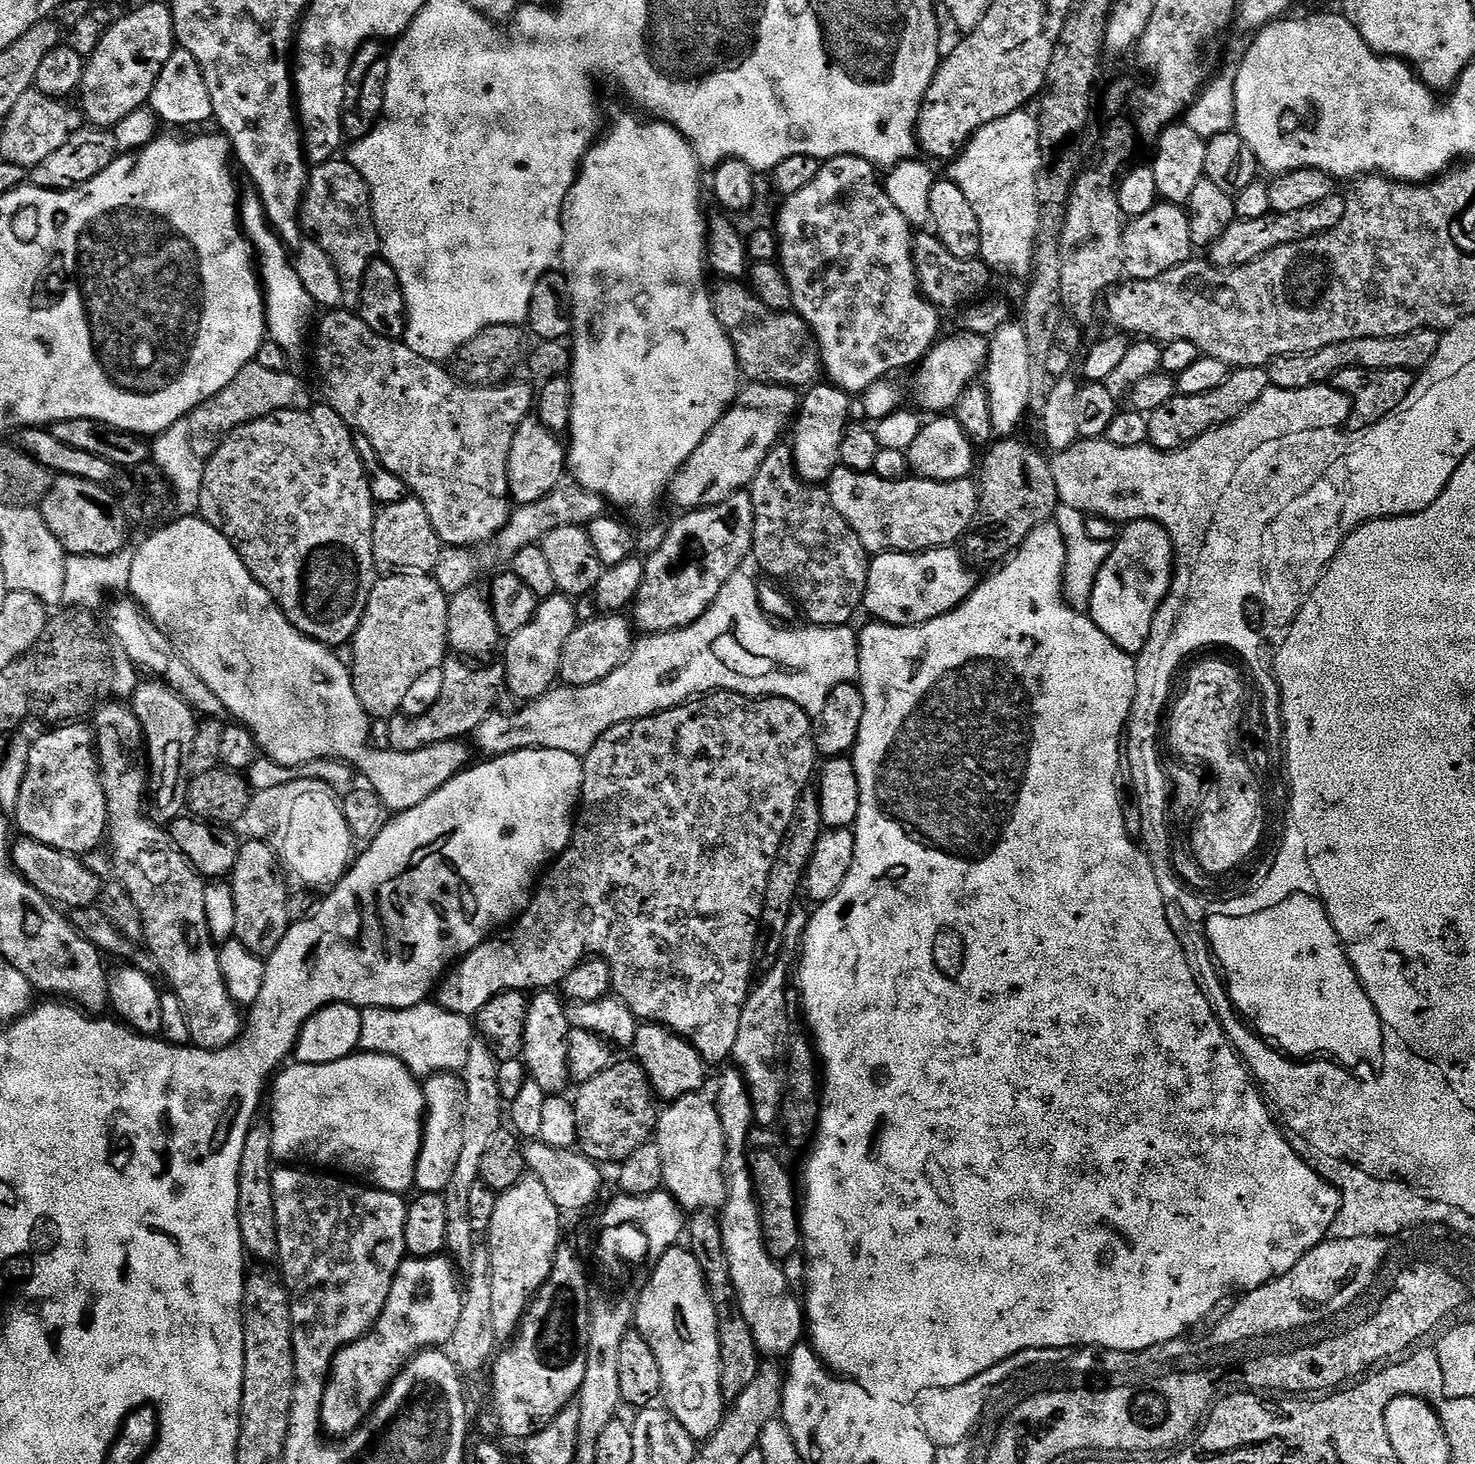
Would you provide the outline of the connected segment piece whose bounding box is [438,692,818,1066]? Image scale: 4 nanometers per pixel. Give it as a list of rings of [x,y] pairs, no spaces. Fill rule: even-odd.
[[[709,692],[676,708],[655,712],[641,720],[615,724],[610,730],[606,730],[606,734],[602,734],[598,743],[582,757],[584,781],[568,849],[556,857],[543,873],[531,900],[528,901],[528,907],[515,921],[489,936],[443,977],[438,988],[440,1005],[454,1014],[472,1018],[499,992],[527,993],[528,988],[555,989],[562,982],[562,978],[566,978],[566,974],[574,970],[574,966],[578,966],[590,956],[599,956],[610,968],[612,992],[616,999],[630,1008],[637,1021],[661,1024],[663,1028],[669,1028],[692,1043],[705,1065],[723,1065],[723,1060],[727,1061],[734,1050],[742,1010],[754,980],[752,959],[755,961],[758,956],[760,915],[764,909],[770,866],[774,866],[774,858],[784,845],[784,835],[790,826],[790,818],[794,818],[794,802],[804,793],[805,788],[809,787],[811,780],[808,779],[811,776],[813,779],[818,768],[812,721],[813,717],[804,712],[802,706],[786,698],[757,698],[743,696],[737,692]]]

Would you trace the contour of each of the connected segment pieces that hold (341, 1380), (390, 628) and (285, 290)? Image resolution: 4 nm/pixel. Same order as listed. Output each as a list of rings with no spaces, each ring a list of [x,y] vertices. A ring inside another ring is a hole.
[[[444,1254],[405,1258],[398,1266],[396,1277],[390,1286],[390,1294],[386,1298],[386,1306],[376,1320],[376,1327],[371,1332],[367,1332],[362,1339],[341,1348],[332,1359],[328,1384],[324,1388],[320,1407],[320,1423],[329,1437],[347,1438],[357,1431],[371,1417],[376,1405],[384,1399],[388,1389],[392,1387],[393,1380],[418,1352],[451,1345],[454,1332],[458,1327],[458,1320],[462,1318],[465,1302],[462,1280],[456,1277],[456,1271],[458,1271],[457,1265]]]
[[[406,572],[388,574],[377,579],[366,602],[366,610],[362,614],[358,630],[350,641],[350,671],[354,682],[354,694],[358,694],[358,702],[362,702],[369,716],[377,720],[388,720],[397,715],[403,709],[400,707],[403,706],[404,699],[411,694],[412,687],[427,672],[432,672],[435,668],[437,671],[443,665],[450,652],[446,626],[449,599],[432,574]]]
[[[254,190],[243,193],[240,202],[240,222],[242,231],[248,237],[248,243],[254,249],[258,261],[258,275],[262,281],[264,294],[264,310],[266,313],[266,332],[289,358],[296,358],[304,352],[304,343],[309,343],[310,329],[314,324],[312,311],[314,305],[310,294],[306,294],[306,286],[302,286],[302,278],[298,278],[293,257],[289,249],[276,236],[276,231],[268,225],[260,196]]]

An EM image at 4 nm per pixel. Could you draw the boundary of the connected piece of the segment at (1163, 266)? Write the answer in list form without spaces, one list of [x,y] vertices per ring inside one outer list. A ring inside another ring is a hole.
[[[1157,202],[1146,214],[1129,219],[1124,236],[1118,245],[1118,260],[1124,264],[1124,272],[1129,281],[1149,280],[1174,270],[1193,259],[1194,245],[1190,238],[1190,222],[1187,211],[1181,205]]]

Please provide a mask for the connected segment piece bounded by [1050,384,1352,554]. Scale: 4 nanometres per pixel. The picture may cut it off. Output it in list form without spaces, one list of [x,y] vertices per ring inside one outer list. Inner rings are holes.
[[[1315,384],[1313,388],[1306,390],[1282,390],[1270,386],[1264,391],[1262,398],[1258,398],[1258,402],[1254,402],[1254,406],[1250,406],[1250,410],[1246,410],[1238,419],[1231,420],[1220,428],[1213,428],[1205,436],[1200,436],[1174,452],[1162,452],[1148,444],[1123,448],[1114,446],[1107,438],[1077,439],[1075,444],[1051,457],[1054,486],[1058,490],[1060,503],[1074,506],[1074,510],[1083,512],[1085,517],[1101,516],[1103,520],[1113,522],[1152,520],[1164,527],[1177,553],[1192,554],[1197,551],[1196,540],[1202,540],[1200,532],[1204,532],[1204,520],[1208,520],[1208,512],[1204,512],[1204,500],[1212,496],[1212,476],[1220,476],[1220,480],[1224,480],[1224,476],[1234,478],[1238,466],[1250,453],[1258,450],[1258,446],[1266,446],[1266,442],[1274,442],[1274,438],[1286,432],[1342,427],[1347,424],[1351,412],[1351,399],[1334,386]]]

